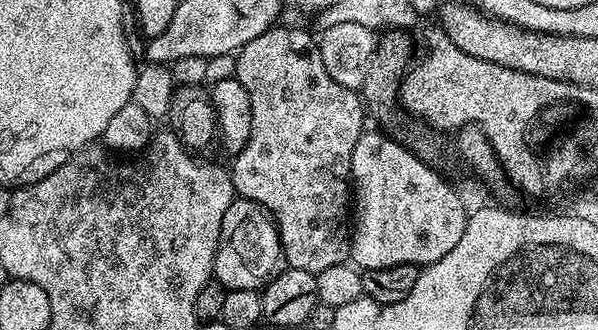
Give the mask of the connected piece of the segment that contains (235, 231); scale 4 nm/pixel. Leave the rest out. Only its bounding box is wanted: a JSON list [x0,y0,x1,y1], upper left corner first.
[213,198,282,291]

